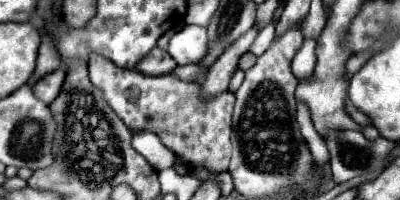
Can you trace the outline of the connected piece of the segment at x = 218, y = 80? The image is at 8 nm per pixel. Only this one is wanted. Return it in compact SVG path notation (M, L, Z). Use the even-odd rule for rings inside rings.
M252 26L236 42L232 42L232 46L228 46L228 50L224 50L224 54L212 64L212 68L204 80L204 96L212 96L212 94L228 90L230 78L238 70L238 58L250 50L258 30L260 30L258 26Z

